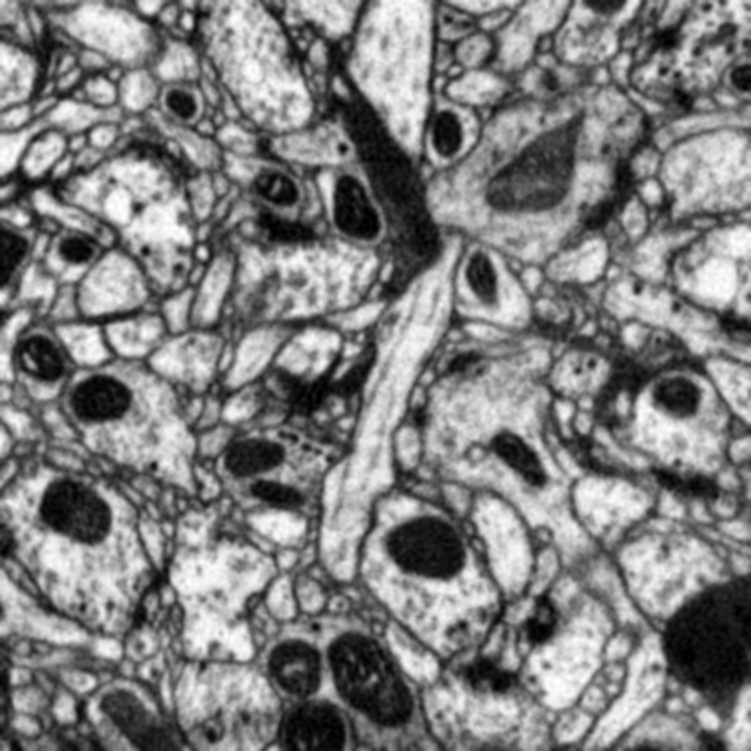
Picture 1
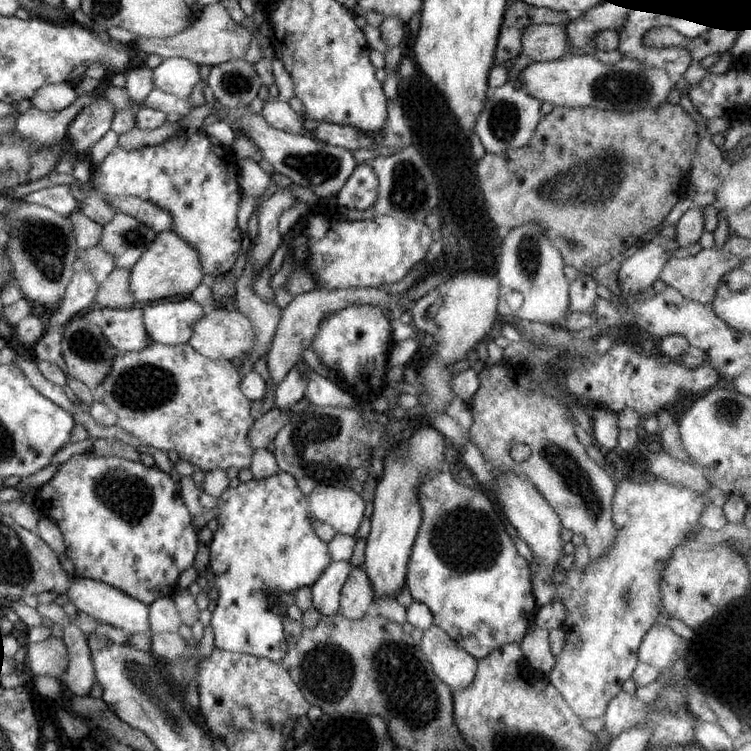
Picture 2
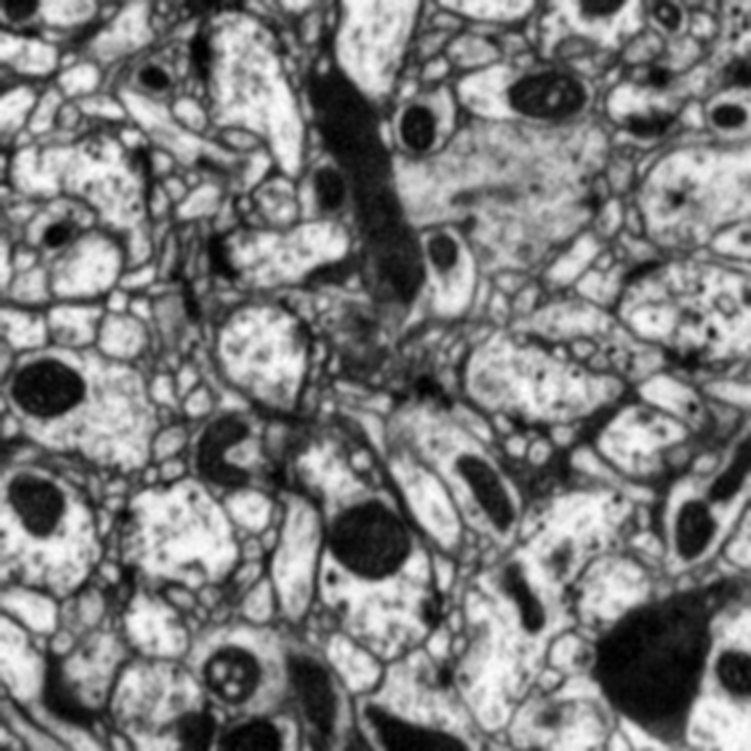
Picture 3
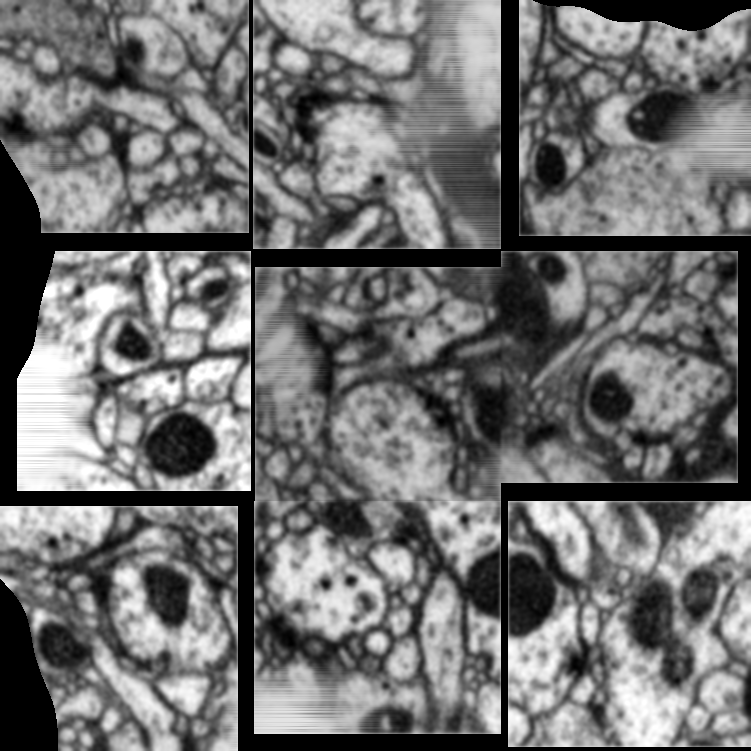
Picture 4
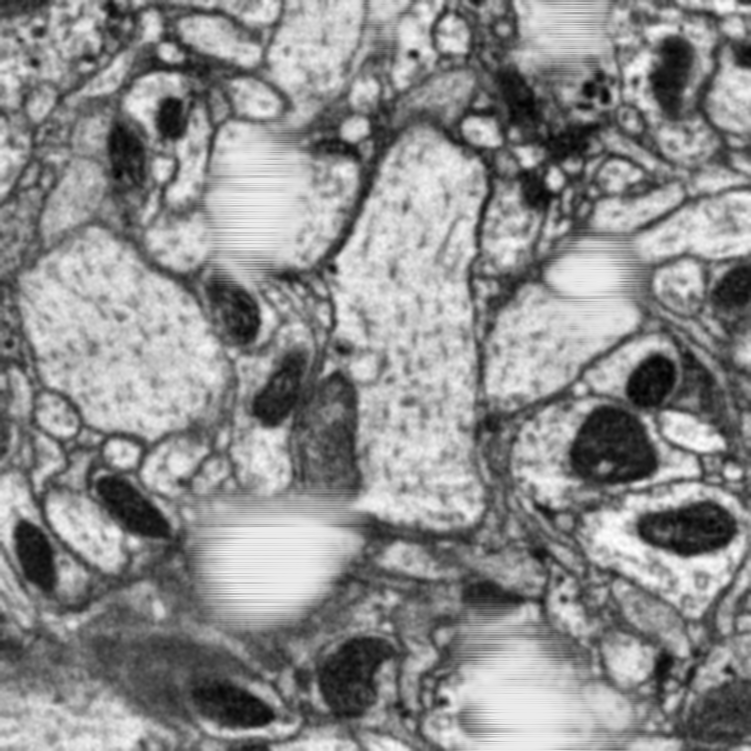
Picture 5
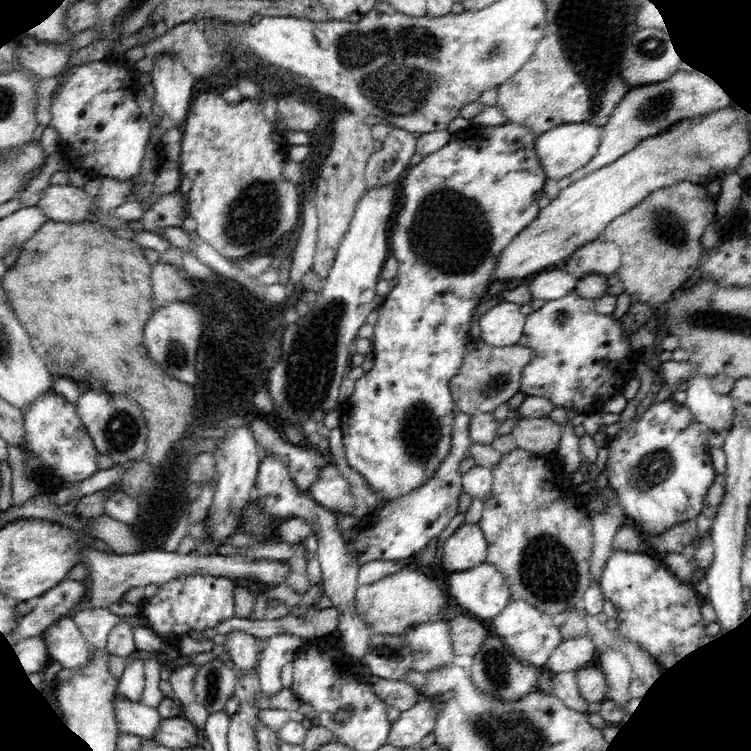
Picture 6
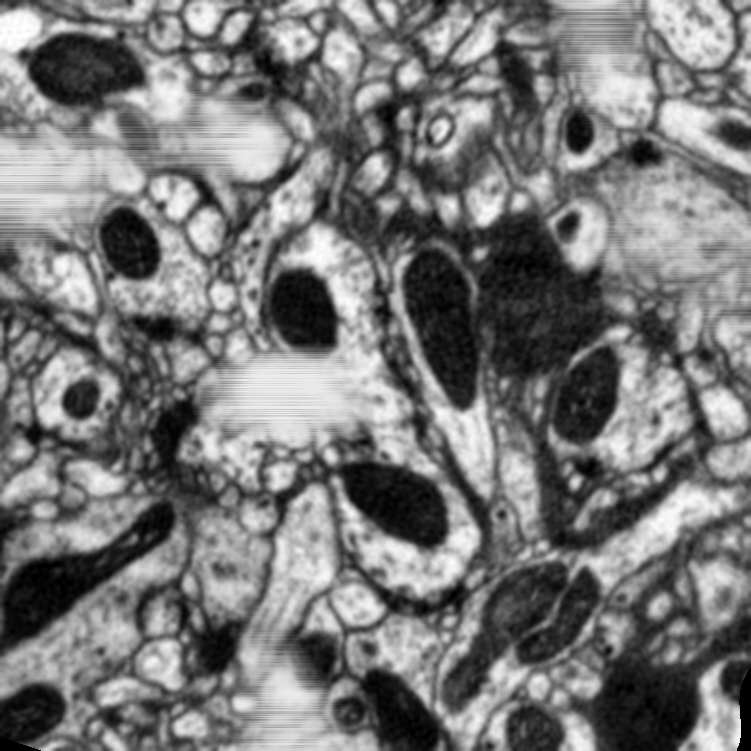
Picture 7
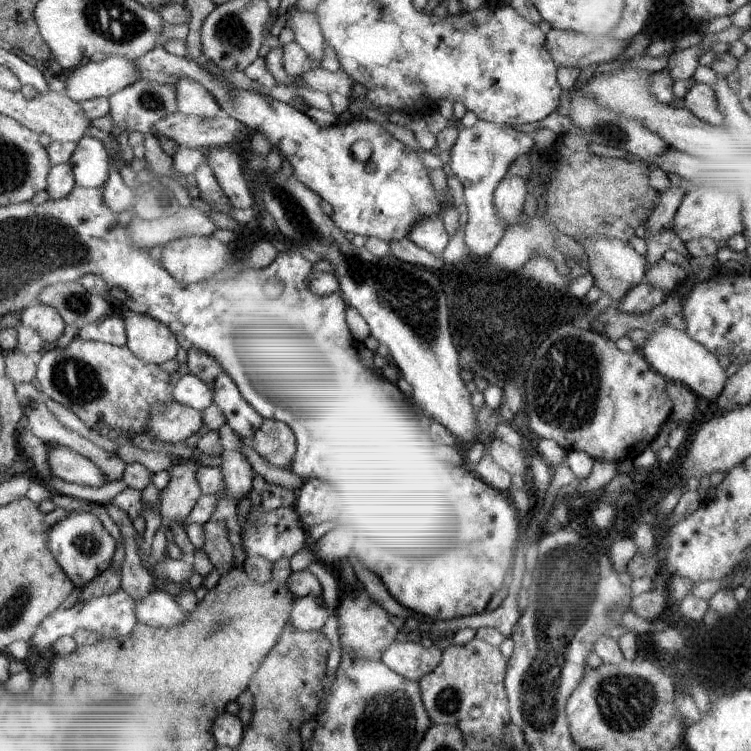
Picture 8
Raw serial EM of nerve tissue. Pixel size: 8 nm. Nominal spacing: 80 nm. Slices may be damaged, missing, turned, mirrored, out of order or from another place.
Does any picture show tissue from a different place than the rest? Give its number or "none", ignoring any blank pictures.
5

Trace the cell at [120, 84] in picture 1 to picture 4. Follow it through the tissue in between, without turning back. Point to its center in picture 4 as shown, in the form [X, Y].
[190, 140]

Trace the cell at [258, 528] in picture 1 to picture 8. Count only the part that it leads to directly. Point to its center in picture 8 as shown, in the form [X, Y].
[317, 502]

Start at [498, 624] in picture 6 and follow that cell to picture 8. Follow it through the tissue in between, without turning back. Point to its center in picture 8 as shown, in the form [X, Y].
[41, 317]

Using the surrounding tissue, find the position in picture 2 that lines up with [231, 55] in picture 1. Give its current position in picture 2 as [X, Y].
[293, 43]

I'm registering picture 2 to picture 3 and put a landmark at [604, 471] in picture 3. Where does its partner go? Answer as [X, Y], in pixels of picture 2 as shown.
[696, 462]

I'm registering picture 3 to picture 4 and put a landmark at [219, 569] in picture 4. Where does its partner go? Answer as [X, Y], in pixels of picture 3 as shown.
[98, 495]

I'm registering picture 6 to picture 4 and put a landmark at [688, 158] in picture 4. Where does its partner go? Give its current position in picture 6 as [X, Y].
[5, 289]

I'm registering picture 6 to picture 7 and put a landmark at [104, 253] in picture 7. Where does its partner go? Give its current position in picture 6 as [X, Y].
[582, 579]

